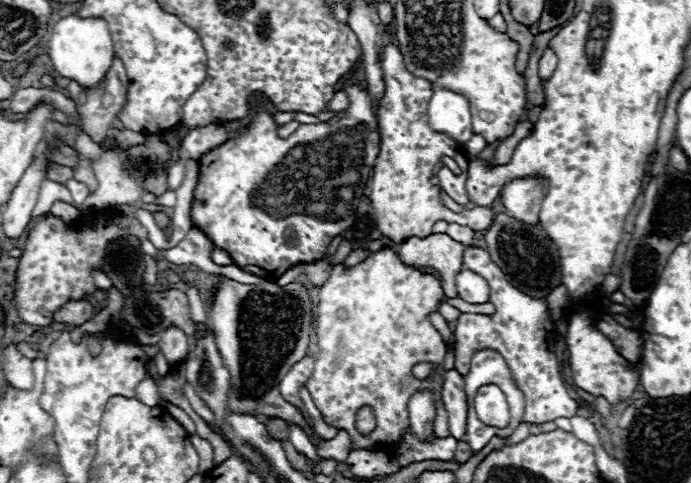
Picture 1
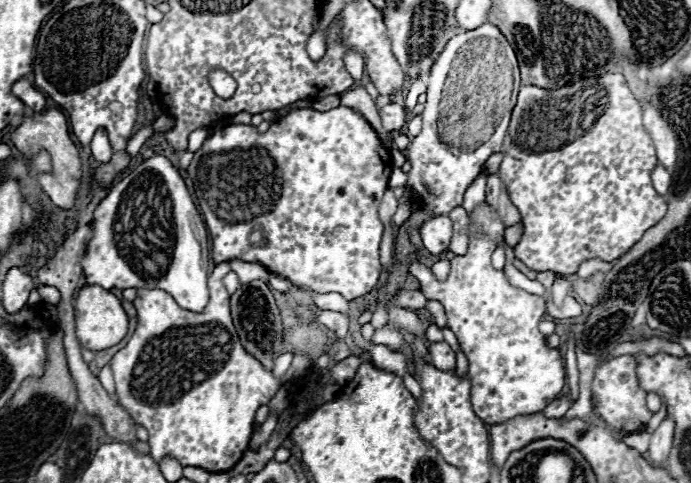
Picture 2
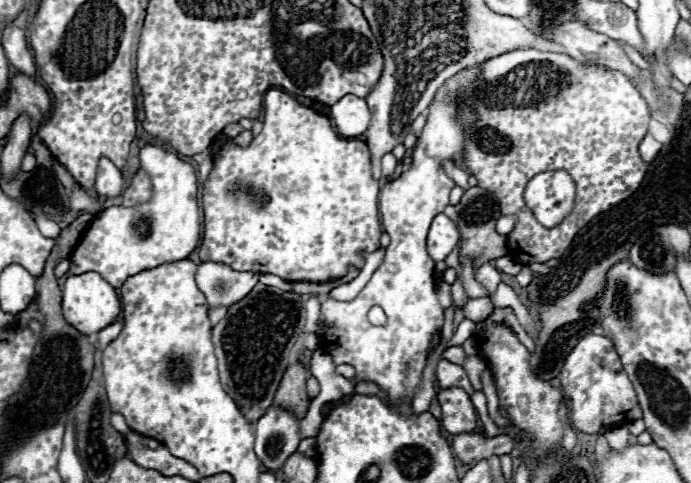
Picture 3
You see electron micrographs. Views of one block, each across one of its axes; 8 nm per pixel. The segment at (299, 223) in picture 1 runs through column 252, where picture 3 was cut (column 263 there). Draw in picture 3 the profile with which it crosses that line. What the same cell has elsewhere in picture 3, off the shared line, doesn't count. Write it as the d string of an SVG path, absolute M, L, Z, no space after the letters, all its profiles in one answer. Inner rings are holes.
M278 88L268 90L266 96L264 96L264 120L262 120L262 124L264 124L262 132L248 146L238 146L234 142L234 138L228 138L224 142L224 146L220 148L216 160L214 160L214 168L212 168L208 180L204 182L204 188L202 188L204 240L202 240L202 246L200 246L200 260L202 262L224 262L238 272L276 274L276 276L280 276L284 280L290 280L290 282L316 282L316 284L340 280L342 276L346 276L348 266L362 268L364 266L362 254L378 250L380 248L380 236L382 236L382 224L380 224L380 218L378 218L380 186L372 178L370 150L368 150L366 142L356 140L356 138L348 140L348 138L338 136L336 128L332 128L330 118L320 116L318 112L314 112L308 106L302 106L294 96L290 96L288 92L278 90Z

